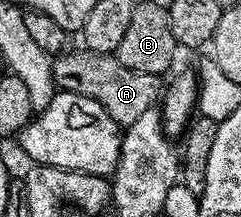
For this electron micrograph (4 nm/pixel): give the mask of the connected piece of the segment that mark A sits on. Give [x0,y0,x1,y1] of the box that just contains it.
[53,47,164,127]

